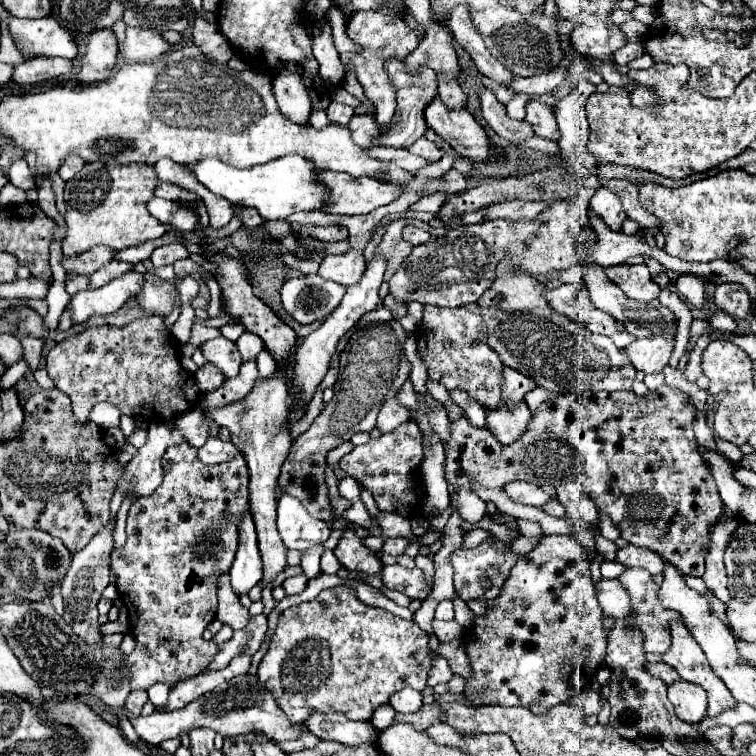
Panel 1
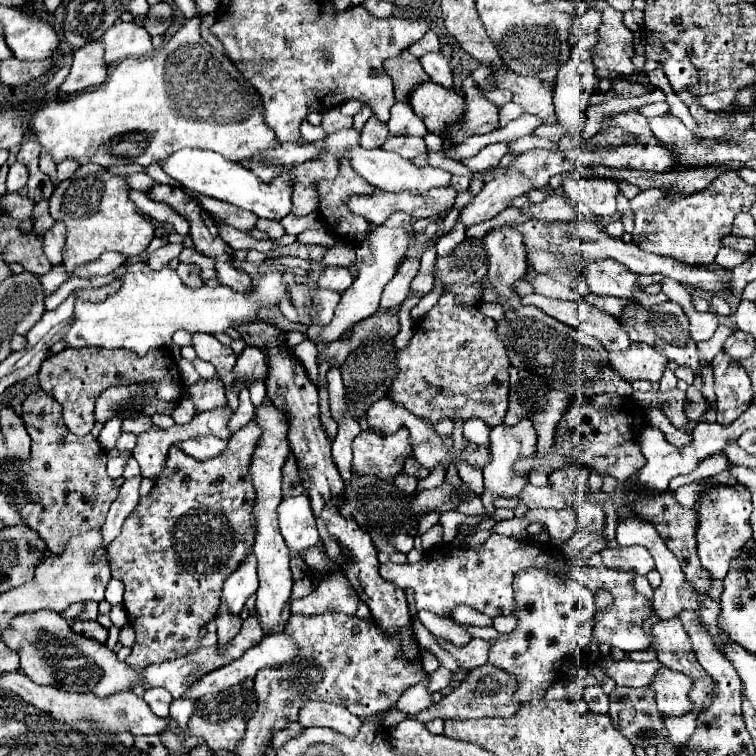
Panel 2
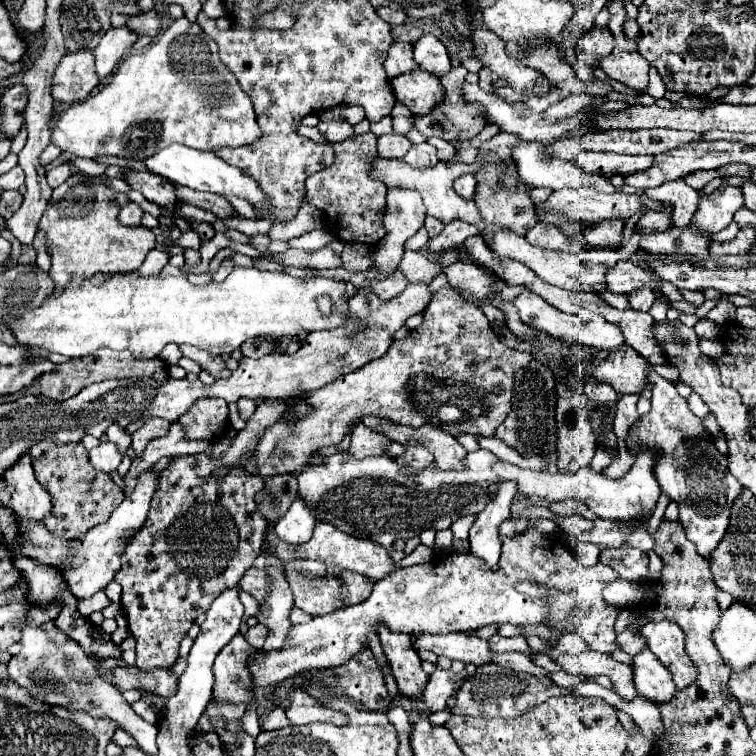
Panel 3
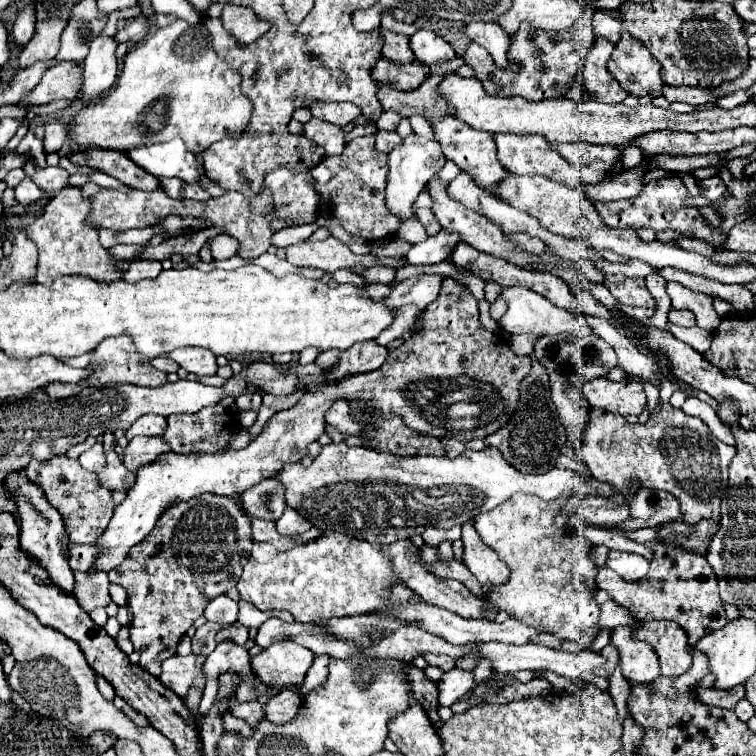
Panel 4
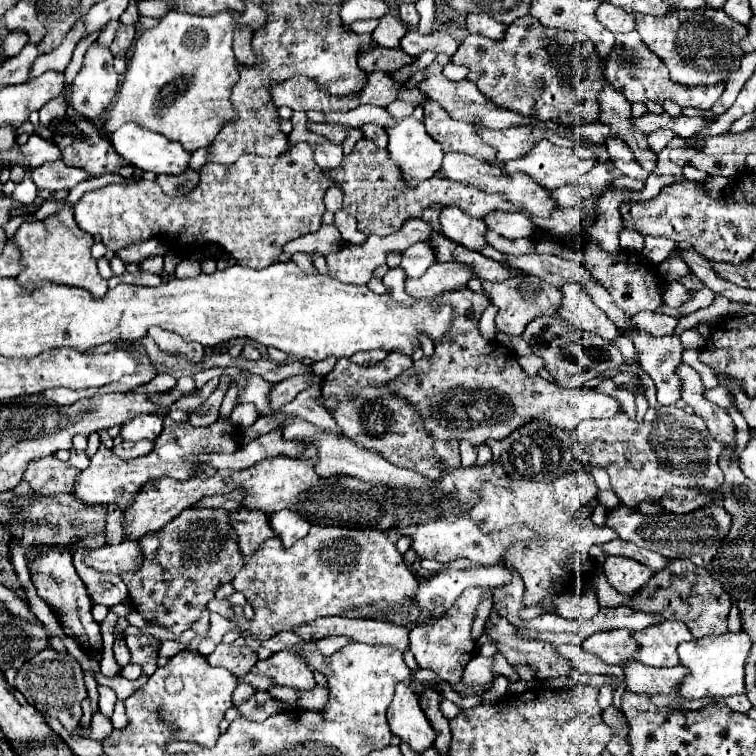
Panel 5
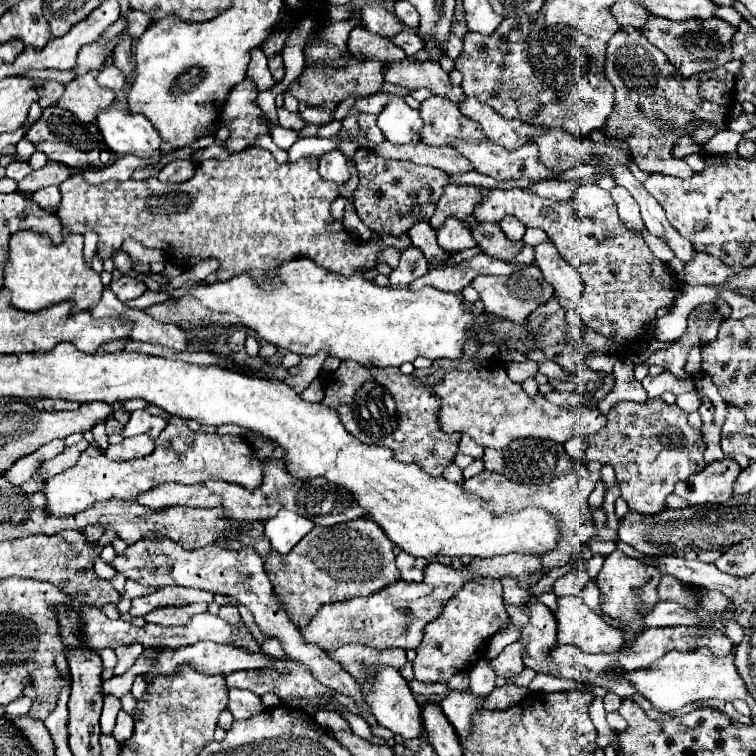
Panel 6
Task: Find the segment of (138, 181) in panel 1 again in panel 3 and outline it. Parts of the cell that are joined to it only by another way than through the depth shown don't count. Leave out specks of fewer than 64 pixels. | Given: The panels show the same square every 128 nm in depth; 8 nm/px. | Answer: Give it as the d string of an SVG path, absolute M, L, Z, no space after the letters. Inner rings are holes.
M82 172L76 176L70 176L64 184L60 184L52 192L50 204L44 212L44 216L40 218L38 230L46 234L46 248L50 252L50 260L52 260L48 276L56 286L68 284L68 280L72 276L94 276L98 272L102 272L102 274L134 272L144 262L146 254L156 246L156 238L154 238L152 230L148 230L148 228L124 228L120 222L116 222L116 212L120 208L110 202L114 198L114 194L116 192L112 192L102 182L102 178L98 178L98 176L92 178L92 176L86 176Z

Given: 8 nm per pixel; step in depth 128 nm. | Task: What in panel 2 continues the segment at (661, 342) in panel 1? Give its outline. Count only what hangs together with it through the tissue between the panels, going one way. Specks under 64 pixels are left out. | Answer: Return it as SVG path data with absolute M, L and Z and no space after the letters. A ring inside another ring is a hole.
M632 342L626 352L610 354L610 364L626 382L634 382L634 380L658 382L668 360L664 360L664 356L660 356L648 344Z

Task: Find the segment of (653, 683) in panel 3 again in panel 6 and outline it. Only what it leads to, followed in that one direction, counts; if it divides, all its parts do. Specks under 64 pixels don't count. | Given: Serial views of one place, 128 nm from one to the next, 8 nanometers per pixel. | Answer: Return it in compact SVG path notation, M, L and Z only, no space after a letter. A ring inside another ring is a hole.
M560 596L554 618L558 622L560 644L574 644L588 654L612 654L624 644L622 632L606 624L580 596Z

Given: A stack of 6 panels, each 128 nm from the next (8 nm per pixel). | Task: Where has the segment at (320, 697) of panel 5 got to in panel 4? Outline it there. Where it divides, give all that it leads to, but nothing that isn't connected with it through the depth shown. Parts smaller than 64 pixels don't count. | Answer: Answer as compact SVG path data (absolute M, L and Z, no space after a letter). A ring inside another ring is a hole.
M316 656L314 658L314 664L310 666L304 682L298 686L298 692L302 698L306 698L310 692L318 690L320 686L326 684L326 678L328 678L328 670L326 670L326 656Z

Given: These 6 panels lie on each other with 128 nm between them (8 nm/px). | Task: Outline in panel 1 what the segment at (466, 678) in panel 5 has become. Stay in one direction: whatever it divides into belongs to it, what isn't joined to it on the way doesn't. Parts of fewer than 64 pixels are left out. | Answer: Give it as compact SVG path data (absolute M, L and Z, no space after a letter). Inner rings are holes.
M406 686L406 688L402 688L400 692L394 692L394 694L392 694L390 706L392 706L396 712L402 712L402 714L418 712L420 706L422 706L422 692Z

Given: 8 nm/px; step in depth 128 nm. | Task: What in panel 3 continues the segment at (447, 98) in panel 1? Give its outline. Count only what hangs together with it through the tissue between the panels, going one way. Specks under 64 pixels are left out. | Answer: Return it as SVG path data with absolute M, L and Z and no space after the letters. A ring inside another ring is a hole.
M422 34L416 40L414 60L418 62L420 68L424 68L426 72L432 72L436 76L440 76L440 72L448 72L448 68L452 68L444 44L432 34Z

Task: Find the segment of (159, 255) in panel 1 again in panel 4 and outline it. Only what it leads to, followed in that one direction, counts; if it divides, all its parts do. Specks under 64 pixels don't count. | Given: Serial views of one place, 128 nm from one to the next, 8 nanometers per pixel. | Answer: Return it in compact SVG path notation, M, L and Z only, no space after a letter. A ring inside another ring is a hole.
M132 260L130 268L124 272L126 282L138 282L144 278L156 278L162 272L160 262L148 262L148 260Z

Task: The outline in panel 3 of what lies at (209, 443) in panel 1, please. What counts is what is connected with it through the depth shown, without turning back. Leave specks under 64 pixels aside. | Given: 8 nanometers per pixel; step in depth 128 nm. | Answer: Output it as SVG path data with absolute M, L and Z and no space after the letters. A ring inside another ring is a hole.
M172 422L170 432L162 438L154 438L148 442L146 450L142 452L142 456L136 456L132 460L132 466L128 470L128 474L124 476L126 482L126 494L132 492L132 488L136 486L136 480L140 476L140 472L144 472L144 468L154 466L162 456L188 456L188 454L200 454L204 450L208 450L212 444L204 444L204 442L192 442L192 440L184 440L184 432L180 432L180 424Z

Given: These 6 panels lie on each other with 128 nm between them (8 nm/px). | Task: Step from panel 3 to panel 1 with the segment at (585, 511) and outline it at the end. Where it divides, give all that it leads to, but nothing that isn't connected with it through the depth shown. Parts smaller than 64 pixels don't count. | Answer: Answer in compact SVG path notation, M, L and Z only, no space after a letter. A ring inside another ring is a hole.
M512 482L512 484L506 484L504 486L504 492L514 502L528 504L528 506L536 506L536 508L542 508L550 500L550 494L546 494L540 486L528 484L528 482Z

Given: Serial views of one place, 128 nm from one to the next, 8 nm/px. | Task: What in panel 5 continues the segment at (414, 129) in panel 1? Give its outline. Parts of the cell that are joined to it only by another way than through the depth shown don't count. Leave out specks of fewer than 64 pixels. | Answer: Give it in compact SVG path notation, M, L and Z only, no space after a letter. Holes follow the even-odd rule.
M392 14L380 18L376 30L372 32L372 40L376 44L384 44L384 48L398 48L400 38L408 32L408 28Z

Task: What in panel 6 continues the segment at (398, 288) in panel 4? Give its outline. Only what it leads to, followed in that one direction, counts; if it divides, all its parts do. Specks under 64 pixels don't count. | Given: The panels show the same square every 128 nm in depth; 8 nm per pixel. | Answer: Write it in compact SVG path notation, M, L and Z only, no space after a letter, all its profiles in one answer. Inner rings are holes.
M484 254L472 256L468 260L462 260L454 266L446 266L446 268L434 268L428 274L424 274L422 278L414 280L410 284L410 288L422 288L422 286L432 286L438 288L442 292L454 292L460 294L464 286L468 286L476 276L480 274L490 274L490 276L502 276L502 274L512 274L516 268L522 266L514 266L510 262L504 260L496 260Z

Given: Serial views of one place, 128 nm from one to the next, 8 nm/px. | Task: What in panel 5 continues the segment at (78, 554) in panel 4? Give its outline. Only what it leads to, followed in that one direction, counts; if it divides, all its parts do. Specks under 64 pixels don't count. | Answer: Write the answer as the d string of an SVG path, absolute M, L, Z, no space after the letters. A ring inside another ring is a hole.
M124 540L116 546L106 544L104 548L94 548L86 554L86 564L98 572L108 572L114 576L136 574L142 566L144 552L138 542Z

